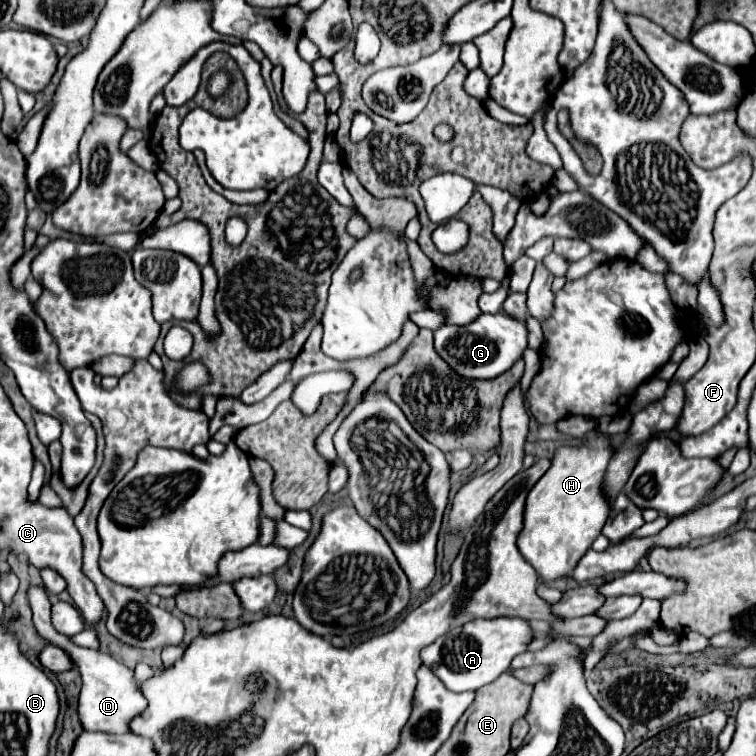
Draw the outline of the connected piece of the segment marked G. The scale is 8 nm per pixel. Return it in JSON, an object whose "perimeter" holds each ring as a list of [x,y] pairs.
{"perimeter":[[[481,314],[475,322],[467,326],[441,326],[435,330],[435,352],[455,370],[455,374],[471,380],[491,380],[497,378],[499,374],[505,374],[525,352],[527,348],[527,328],[523,320],[515,320],[509,314]]]}

